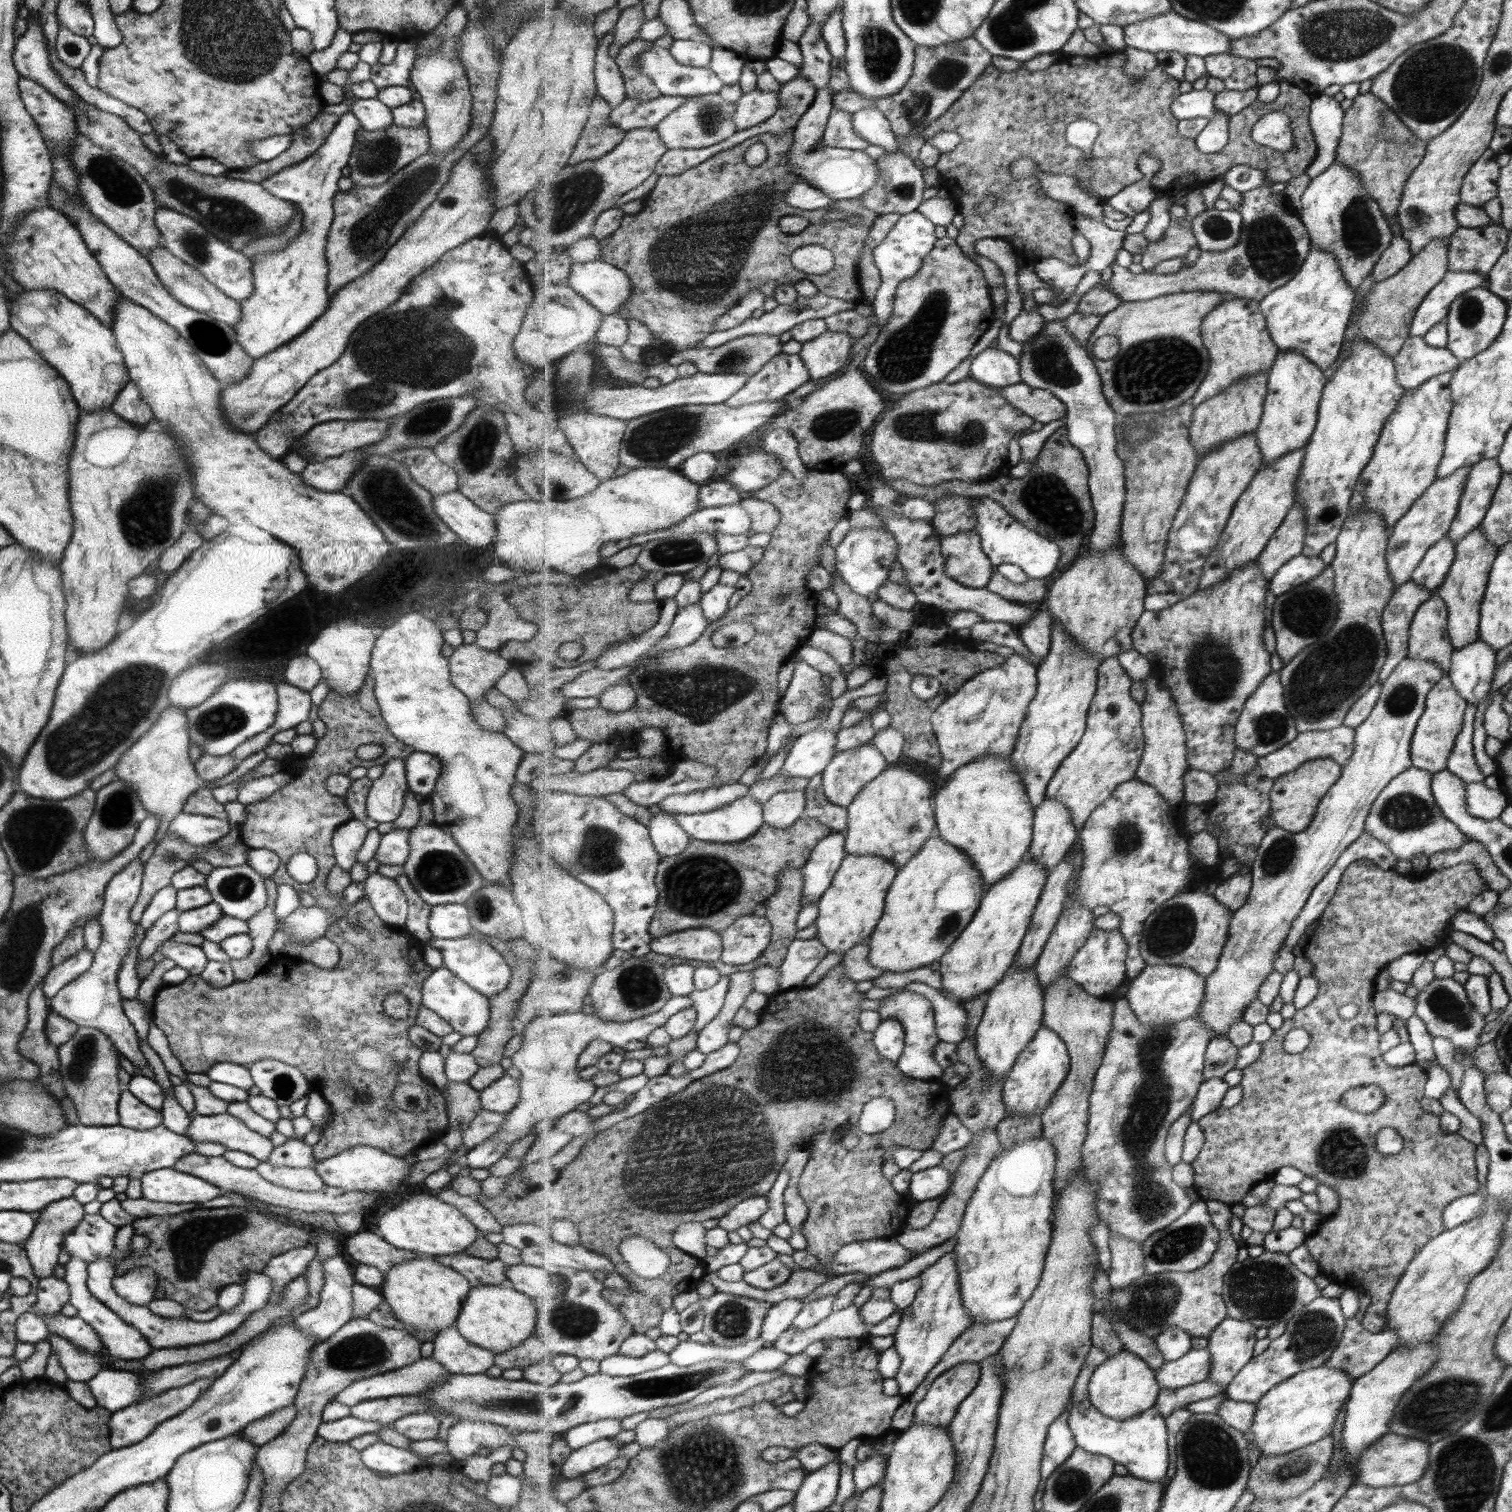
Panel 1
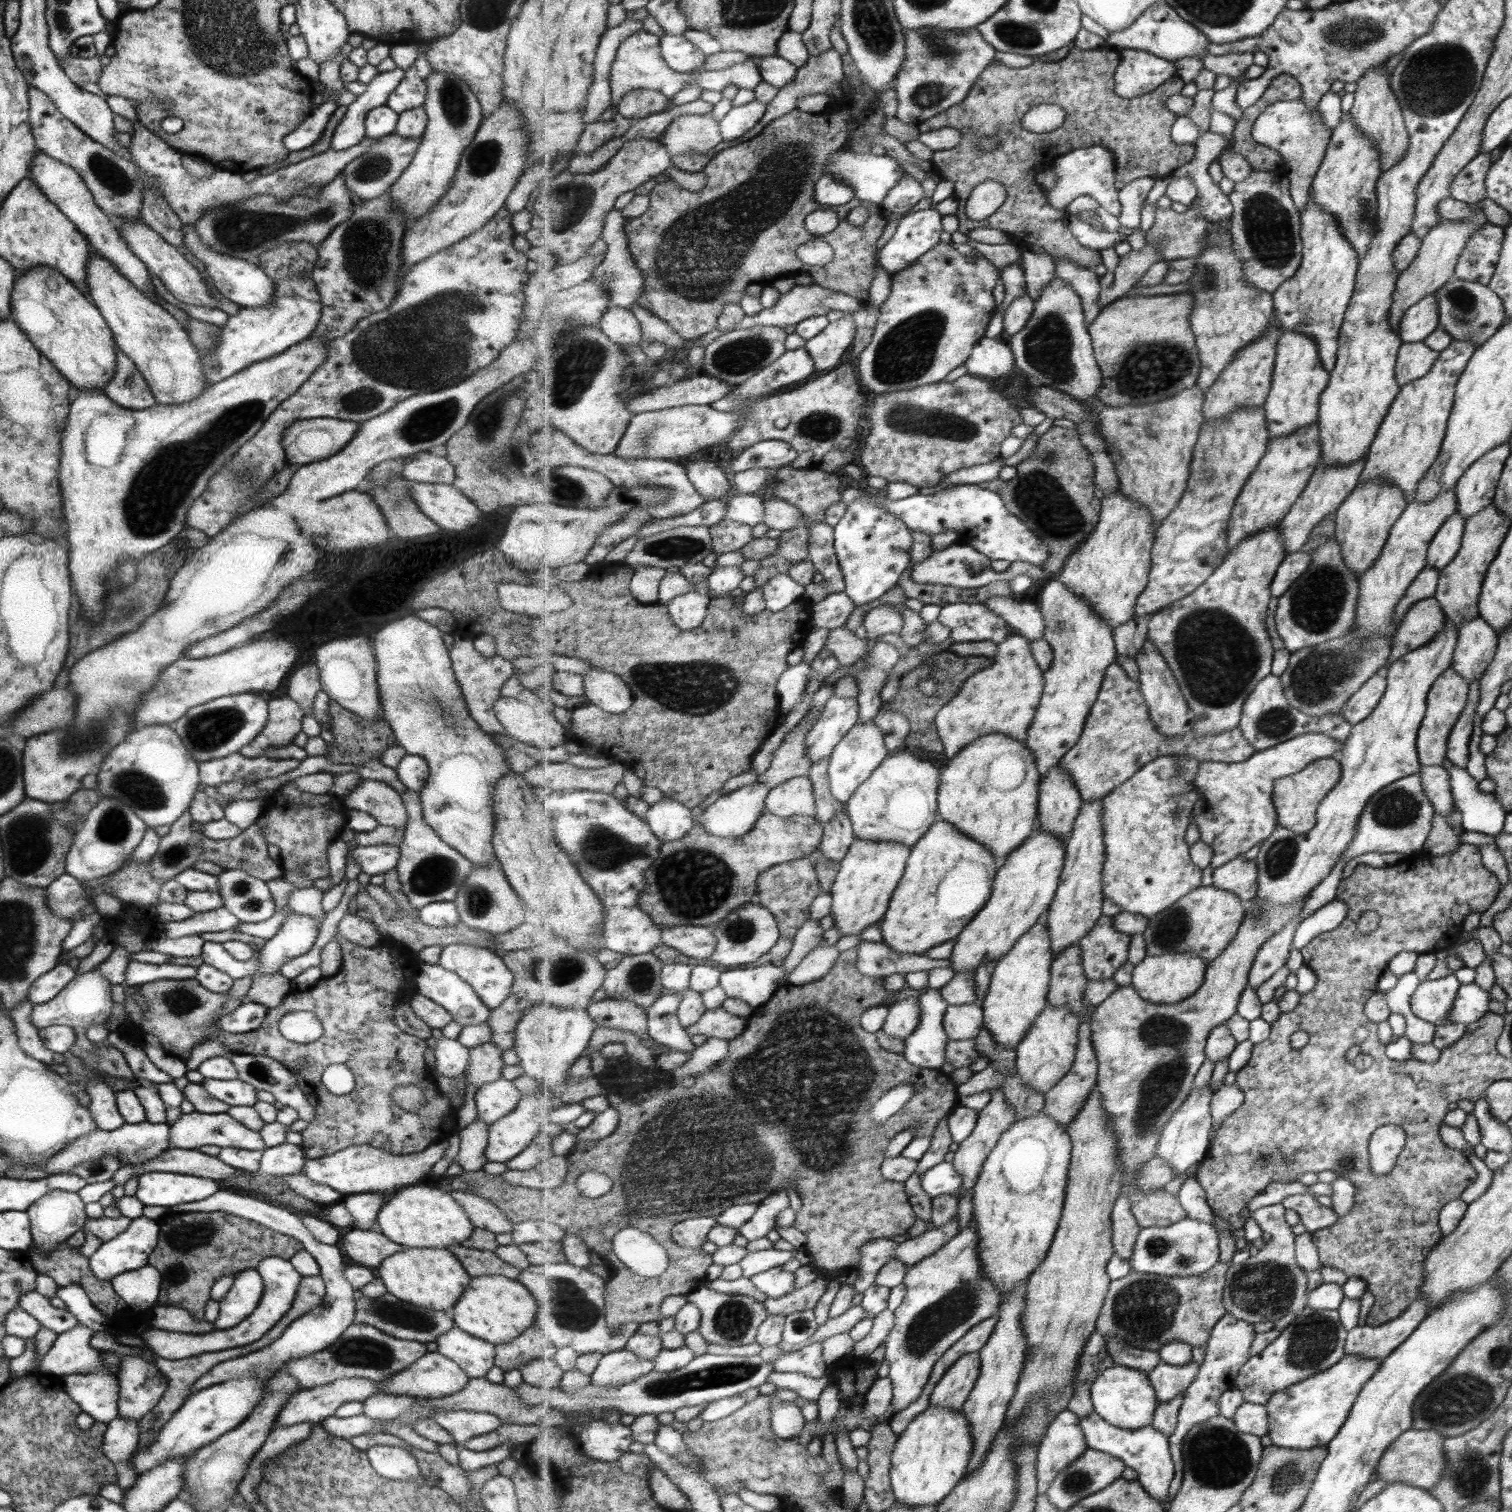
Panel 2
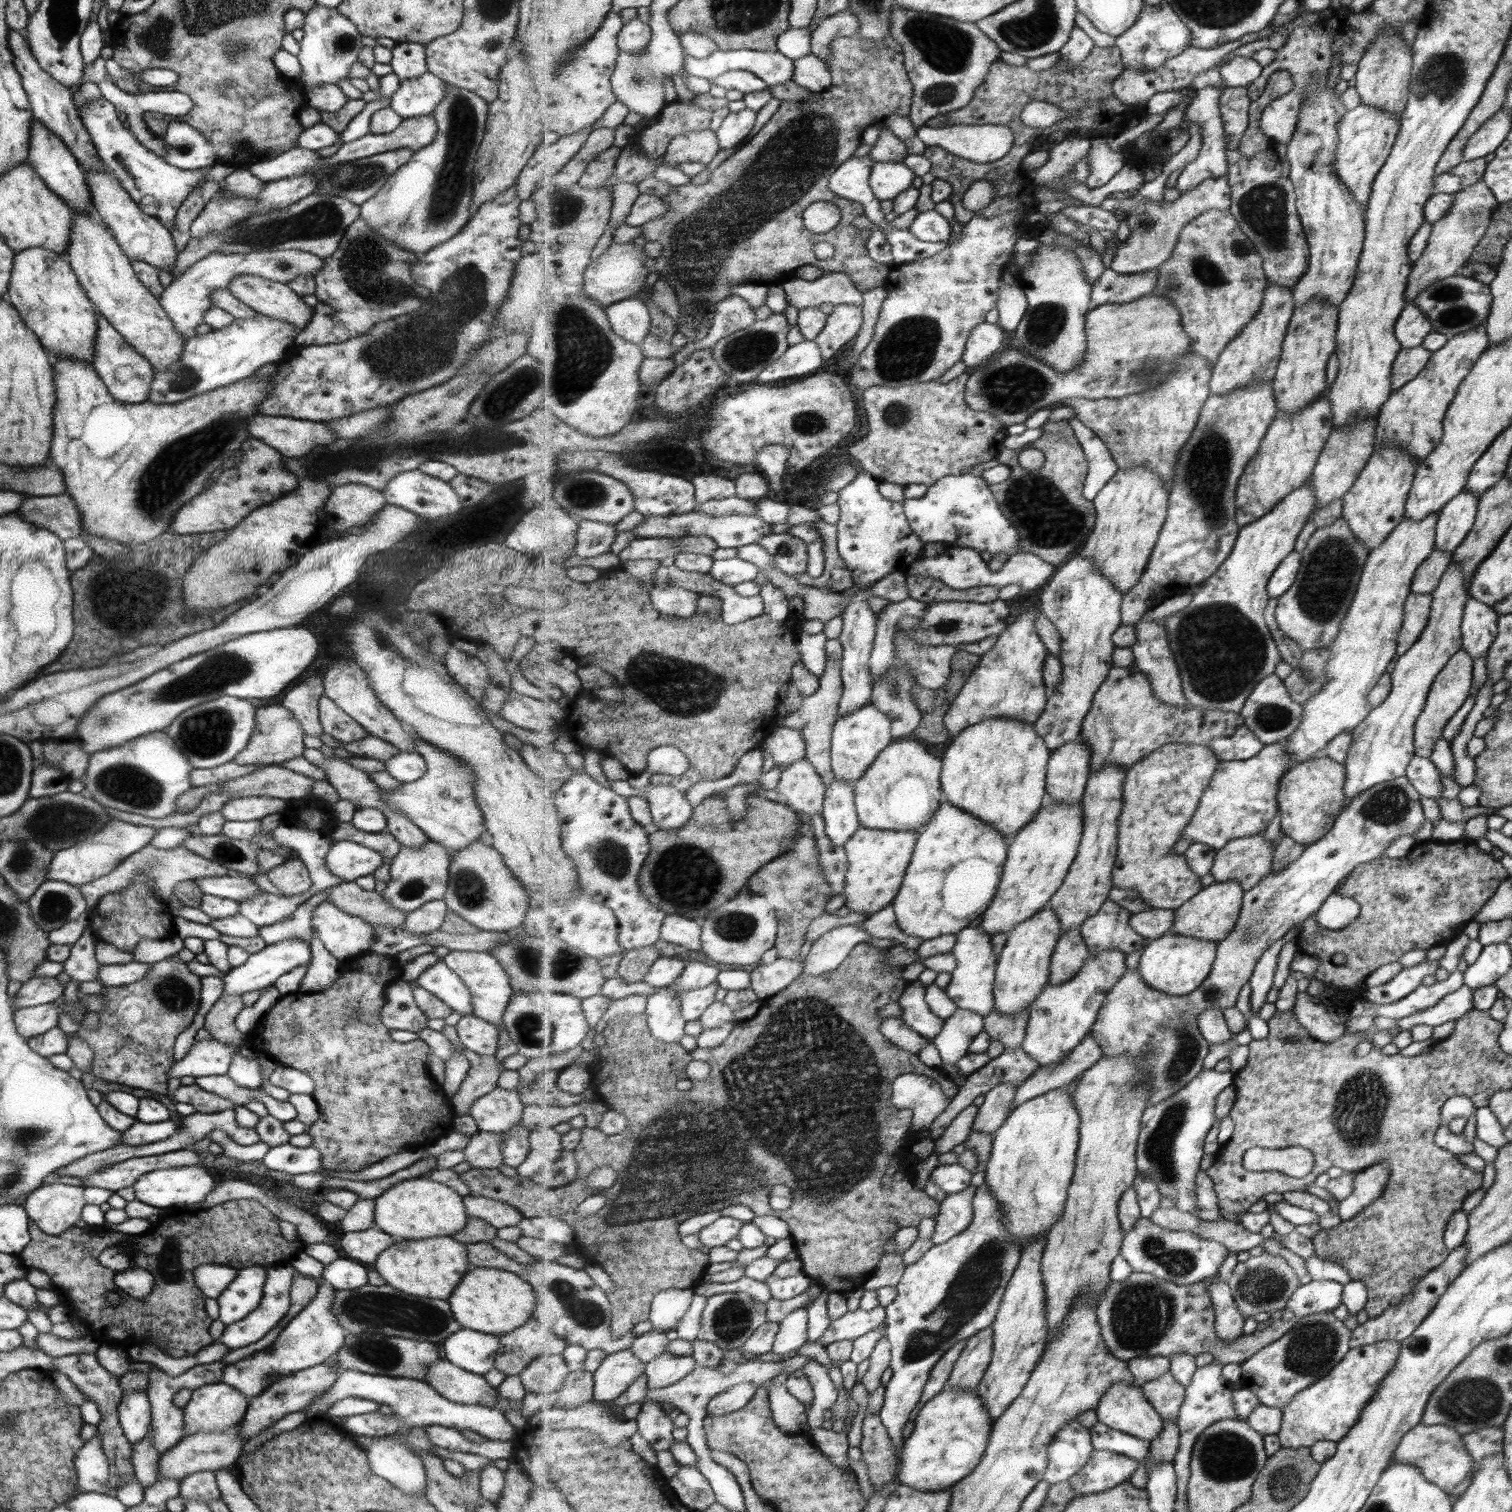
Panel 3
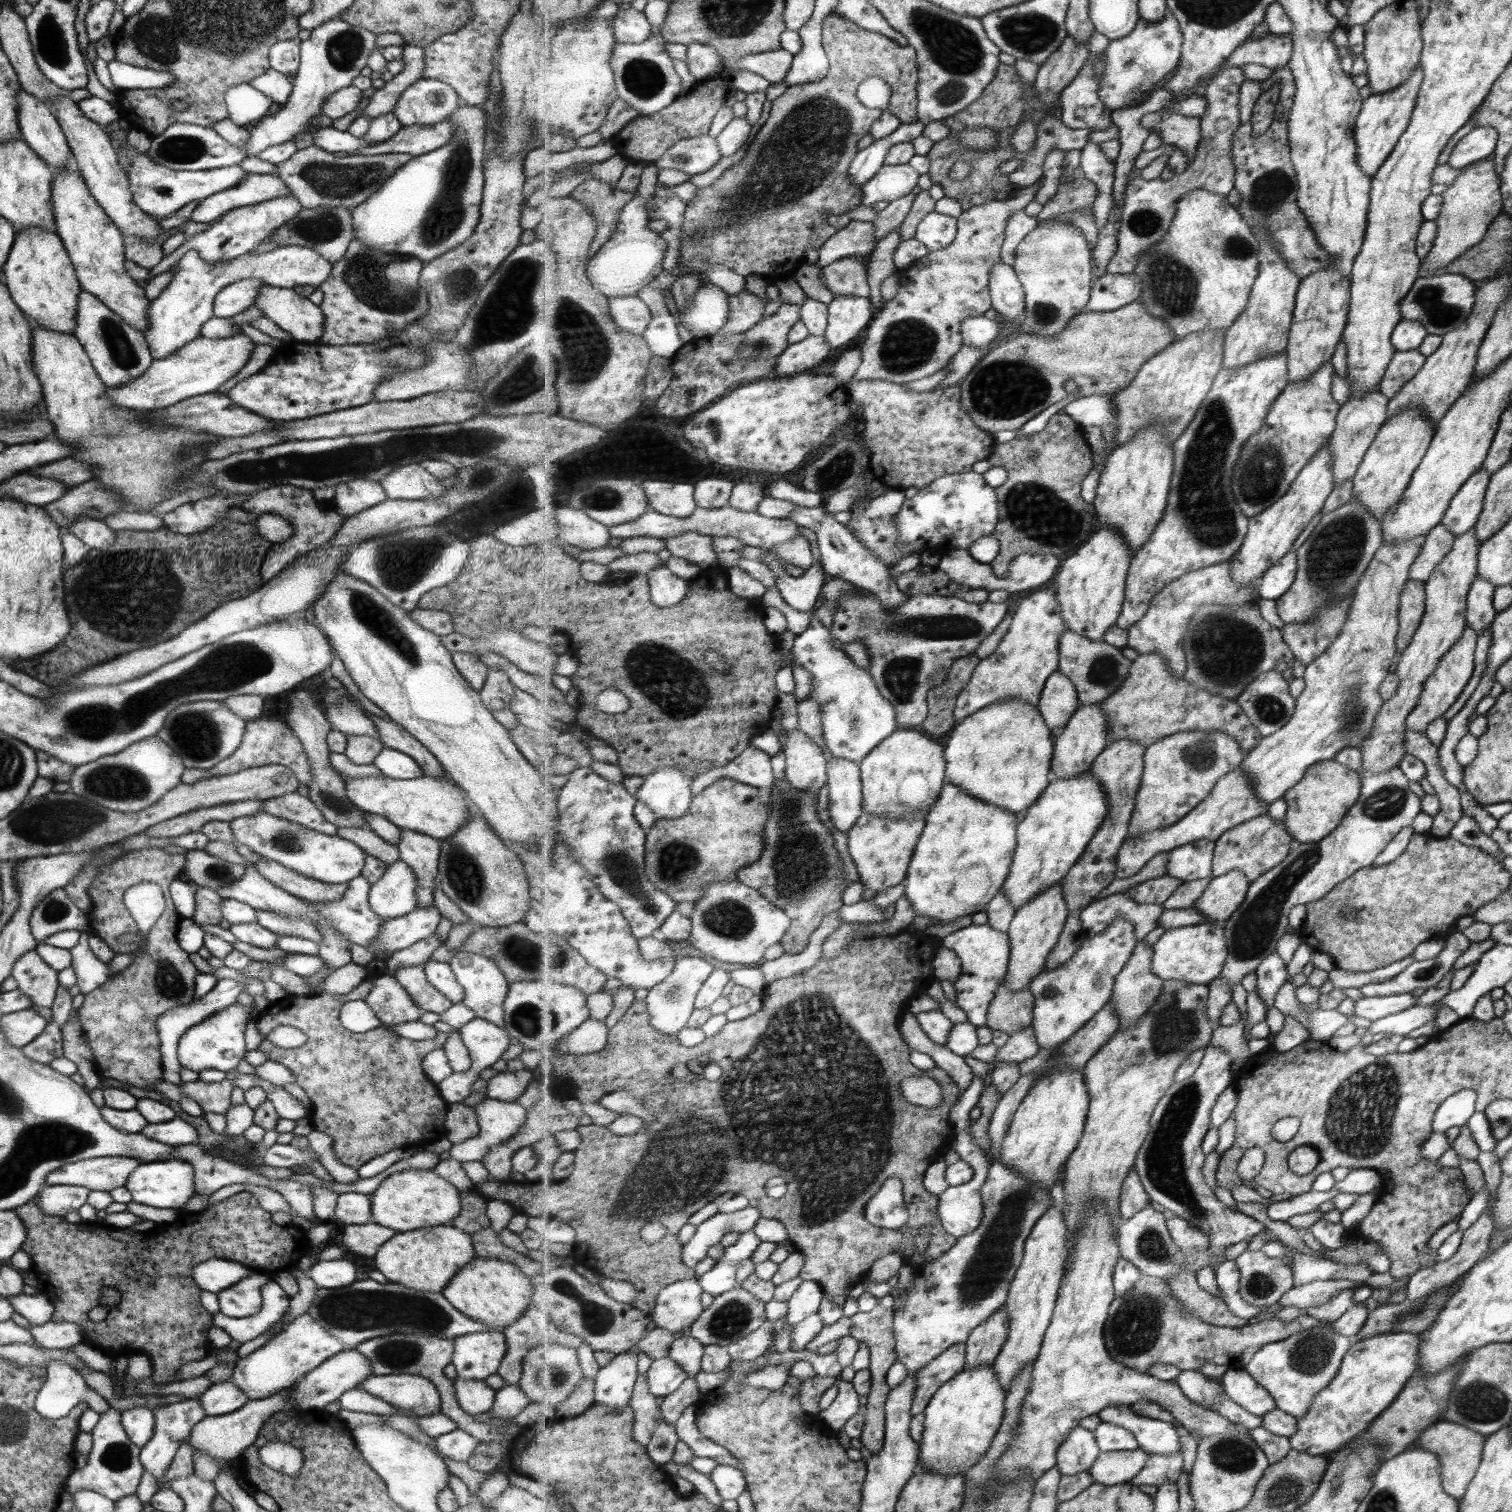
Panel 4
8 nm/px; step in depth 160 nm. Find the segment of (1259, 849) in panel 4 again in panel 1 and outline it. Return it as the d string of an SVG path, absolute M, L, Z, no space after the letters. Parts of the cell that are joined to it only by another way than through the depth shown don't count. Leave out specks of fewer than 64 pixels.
M1235 873L1225 879L1218 879L1214 895L1219 902L1228 906L1231 910L1239 910L1246 904L1254 885L1254 878L1251 873Z

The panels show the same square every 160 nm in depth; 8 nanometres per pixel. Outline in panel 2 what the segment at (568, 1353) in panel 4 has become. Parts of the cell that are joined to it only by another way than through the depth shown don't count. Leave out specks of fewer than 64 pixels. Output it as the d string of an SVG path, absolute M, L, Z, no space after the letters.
M535 1359L520 1369L522 1381L537 1388L557 1388L566 1373L553 1359Z

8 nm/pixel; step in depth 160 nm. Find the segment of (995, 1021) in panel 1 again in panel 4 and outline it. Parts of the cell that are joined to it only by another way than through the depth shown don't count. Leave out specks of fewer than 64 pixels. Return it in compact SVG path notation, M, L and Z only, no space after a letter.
M1063 883L1053 885L1046 892L1038 894L1034 900L1017 909L1008 930L1011 943L1010 966L1006 974L1006 985L1011 990L1023 990L1044 970L1051 950L1058 945L1071 912L1064 897Z

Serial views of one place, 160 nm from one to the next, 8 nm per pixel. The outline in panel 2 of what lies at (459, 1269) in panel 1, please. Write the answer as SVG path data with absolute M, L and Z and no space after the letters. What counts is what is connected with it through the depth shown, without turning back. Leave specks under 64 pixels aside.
M460 1244L448 1246L446 1249L459 1261L459 1265L470 1278L499 1275L516 1280L519 1276L520 1271L517 1268L495 1257L494 1252L463 1248Z

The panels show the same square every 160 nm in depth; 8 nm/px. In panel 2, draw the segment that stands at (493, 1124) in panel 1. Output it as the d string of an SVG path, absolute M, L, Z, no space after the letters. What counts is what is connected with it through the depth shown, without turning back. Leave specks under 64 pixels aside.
M476 1120L466 1128L457 1131L459 1136L459 1152L452 1163L461 1167L463 1173L482 1170L485 1161L483 1152L487 1146L488 1124Z

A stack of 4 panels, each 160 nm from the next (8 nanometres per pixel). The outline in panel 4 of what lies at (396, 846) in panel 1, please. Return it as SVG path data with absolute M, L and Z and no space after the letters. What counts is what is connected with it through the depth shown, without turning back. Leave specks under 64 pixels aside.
M259 811L250 816L233 818L229 828L234 843L247 846L263 859L272 860L293 872L319 880L327 884L343 884L360 875L366 857L365 852L352 842L339 838L336 834L327 836L309 830L296 822L283 820Z

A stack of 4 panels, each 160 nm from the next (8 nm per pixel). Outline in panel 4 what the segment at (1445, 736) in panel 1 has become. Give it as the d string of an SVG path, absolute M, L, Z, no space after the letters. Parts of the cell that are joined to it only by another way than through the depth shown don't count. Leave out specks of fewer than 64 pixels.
M1465 625L1461 637L1455 641L1455 644L1451 646L1451 649L1447 653L1443 654L1443 657L1439 658L1435 669L1431 671L1431 675L1423 682L1419 698L1417 698L1417 704L1413 706L1413 709L1407 713L1407 717L1403 719L1403 725L1405 725L1406 730L1425 732L1426 726L1431 721L1435 721L1435 718L1441 717L1455 703L1455 698L1459 696L1459 693L1463 691L1469 678L1471 678L1474 666L1473 658L1476 635L1472 628Z

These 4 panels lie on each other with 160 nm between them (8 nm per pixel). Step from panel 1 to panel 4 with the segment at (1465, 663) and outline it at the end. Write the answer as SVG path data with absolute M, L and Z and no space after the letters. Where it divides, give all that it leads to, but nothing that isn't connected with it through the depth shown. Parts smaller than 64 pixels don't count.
M1476 576L1466 594L1464 619L1466 625L1474 632L1482 632L1490 626L1495 609L1492 607L1492 592L1495 586Z

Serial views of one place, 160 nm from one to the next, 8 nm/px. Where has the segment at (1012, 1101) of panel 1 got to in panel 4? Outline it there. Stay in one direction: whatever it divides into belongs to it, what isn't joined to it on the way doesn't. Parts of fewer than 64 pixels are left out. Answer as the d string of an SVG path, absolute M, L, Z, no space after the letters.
M1117 919L1106 932L1086 940L1075 956L1061 968L1046 969L1034 978L1030 984L1035 995L1034 1021L1031 1025L1041 1048L1058 1048L1110 1002L1118 974L1126 968L1137 943L1133 922Z

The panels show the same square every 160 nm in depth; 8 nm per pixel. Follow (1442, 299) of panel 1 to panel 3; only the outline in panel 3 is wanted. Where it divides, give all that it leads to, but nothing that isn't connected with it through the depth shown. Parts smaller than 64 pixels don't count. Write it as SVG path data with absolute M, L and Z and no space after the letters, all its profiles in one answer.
M1406 303L1394 322L1394 337L1403 348L1419 346L1424 336L1432 330L1429 319L1417 306Z

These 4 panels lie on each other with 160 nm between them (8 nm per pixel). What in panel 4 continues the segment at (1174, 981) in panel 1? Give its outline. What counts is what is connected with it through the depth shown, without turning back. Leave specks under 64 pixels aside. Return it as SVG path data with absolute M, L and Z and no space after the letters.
M1203 923L1199 925L1171 928L1154 944L1152 970L1165 980L1180 980L1187 984L1211 984L1222 973L1229 947L1224 925Z

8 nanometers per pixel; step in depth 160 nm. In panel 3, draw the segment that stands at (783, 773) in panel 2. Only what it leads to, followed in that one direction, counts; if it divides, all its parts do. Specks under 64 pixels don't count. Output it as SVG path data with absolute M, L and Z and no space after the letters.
M779 727L766 738L763 749L772 754L775 766L784 771L806 757L807 741L805 737L801 729Z

